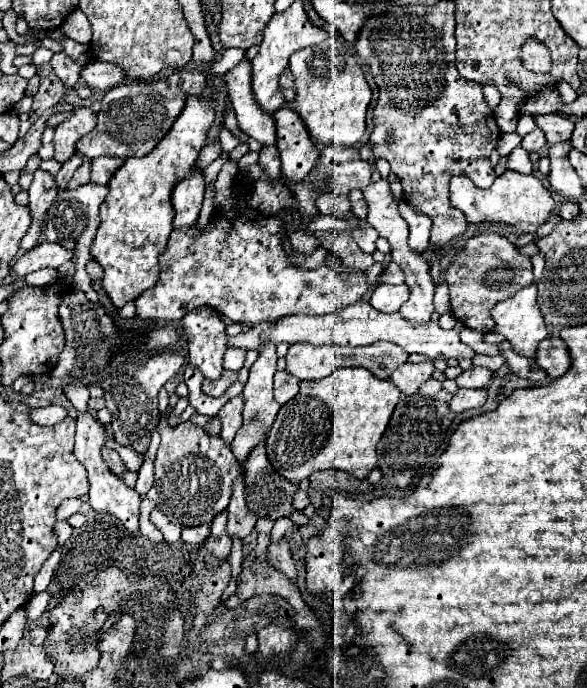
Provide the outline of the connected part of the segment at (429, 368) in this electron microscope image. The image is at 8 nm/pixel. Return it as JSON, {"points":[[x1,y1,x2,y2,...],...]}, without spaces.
{"points":[[425,361,425,363,405,363,401,367,397,367,391,375,391,383,405,395,413,395,417,393,417,389,421,387,421,383,425,383,431,373,433,373,433,363]]}

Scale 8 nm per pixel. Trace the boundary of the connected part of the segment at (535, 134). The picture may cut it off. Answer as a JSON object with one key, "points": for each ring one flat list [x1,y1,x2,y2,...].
{"points":[[533,129,529,135,525,135,525,137,521,139,521,147,523,147,525,151,539,151,545,143,547,143,547,141,543,139,543,133,541,133,539,129]]}

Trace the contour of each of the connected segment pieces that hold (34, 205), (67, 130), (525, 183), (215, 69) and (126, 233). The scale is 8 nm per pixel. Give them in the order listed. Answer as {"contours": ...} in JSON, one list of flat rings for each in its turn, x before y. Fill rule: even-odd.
{"contours":[[[43,169,35,171,35,179,29,187,29,209,31,209,31,227,25,233,25,237,21,239,21,249,23,251,31,251,37,243,39,237,43,233,43,217,47,213,47,209,51,207,51,203,55,201,57,195,57,185,55,185,55,177,49,175]],[[77,107,75,115,57,125,53,145,55,145,55,161,65,163,75,155,75,143,91,133,97,125,97,115,89,107]],[[505,171,495,179,489,189,475,187,467,177,451,179,451,205,465,213,469,223,481,221,501,221,521,229,523,233,535,233,539,225,543,225,553,209,551,193,543,187,543,183,535,175,523,175,517,171]],[[239,48,226,49,218,60,212,62,211,73,224,75,243,60,244,53,245,51]],[[211,97,187,99,183,113,179,115,179,119,171,127,171,131,159,141,155,151,151,151,151,155,145,155,141,159,137,159,137,157,125,159,123,167,113,175,113,179,109,183,109,197,105,199,105,203,101,207,101,225,97,229,95,243,91,247,91,255,103,267,101,285,117,309,121,309,127,301,135,301,143,291,151,289,157,283,157,279,159,279,157,257,163,251,163,247,169,239,169,233,173,231,173,207,169,203,171,189,173,189,175,181,179,181,181,177,187,177,189,171,193,171,197,155,203,149,203,145,207,143,207,133,209,133,213,119,215,119,215,109,213,109]]]}

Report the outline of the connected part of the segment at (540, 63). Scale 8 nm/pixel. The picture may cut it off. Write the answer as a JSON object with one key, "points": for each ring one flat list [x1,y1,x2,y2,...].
{"points":[[527,41,521,47,521,61,523,61,525,69,529,69,529,71,537,71,537,73,551,71,551,53,539,41]]}

